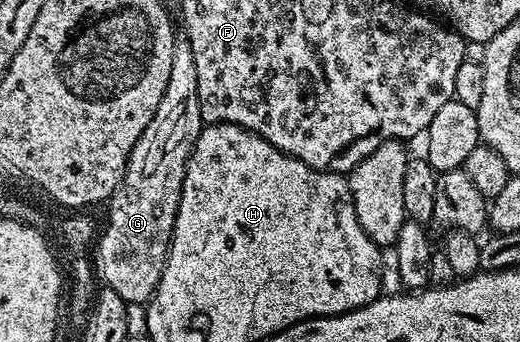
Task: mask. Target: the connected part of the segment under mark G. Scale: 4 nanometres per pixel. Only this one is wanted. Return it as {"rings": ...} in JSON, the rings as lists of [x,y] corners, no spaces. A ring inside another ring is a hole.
{"rings":[[[177,39],[171,55],[171,76],[163,99],[159,99],[159,111],[155,111],[155,119],[147,123],[147,131],[139,135],[139,143],[131,151],[125,174],[107,202],[109,222],[95,241],[100,284],[115,291],[130,306],[144,306],[159,287],[169,257],[187,163],[202,128],[195,55],[191,55],[188,41]]]}

